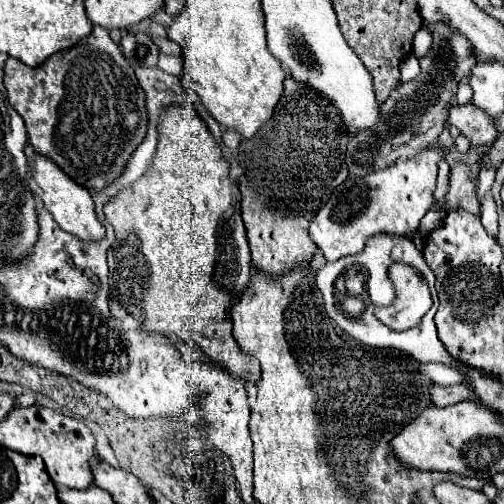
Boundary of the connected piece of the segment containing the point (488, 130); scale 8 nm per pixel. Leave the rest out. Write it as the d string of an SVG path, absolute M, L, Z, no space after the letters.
M472 104L452 106L448 112L446 124L456 126L460 134L464 134L470 140L472 148L492 144L496 138L496 128L494 128L492 118Z

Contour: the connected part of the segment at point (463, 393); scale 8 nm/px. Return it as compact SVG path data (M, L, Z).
M434 384L430 386L430 398L436 406L448 406L448 404L454 404L456 400L474 400L476 396L472 392L468 392L466 386L440 386L440 384Z

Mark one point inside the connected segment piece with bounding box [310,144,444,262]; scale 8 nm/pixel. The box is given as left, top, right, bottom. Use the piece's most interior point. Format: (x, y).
(393, 201)

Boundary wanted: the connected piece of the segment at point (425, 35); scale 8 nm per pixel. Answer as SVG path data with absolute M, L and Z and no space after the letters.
M422 26L422 30L418 30L414 36L414 56L424 58L424 54L428 54L430 46L432 46L432 34L426 26Z

